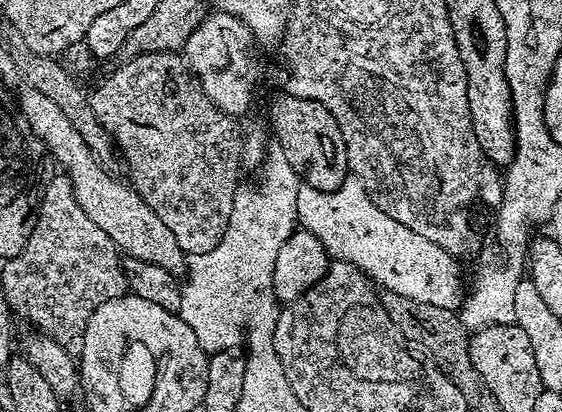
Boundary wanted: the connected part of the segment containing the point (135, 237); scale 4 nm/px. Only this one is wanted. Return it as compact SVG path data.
M27 84L21 86L18 105L22 116L26 116L30 128L44 142L45 151L51 157L52 154L56 157L59 169L68 175L74 196L78 204L82 204L82 212L86 212L86 216L90 216L90 220L94 220L94 224L98 224L98 228L110 236L116 249L127 257L146 260L146 264L158 264L158 268L166 268L166 272L183 275L186 270L185 252L178 248L174 232L170 232L170 228L158 220L154 208L150 208L150 204L146 204L144 197L127 181L119 182L114 175L104 171L105 163L87 147L86 140L58 105L36 88Z

